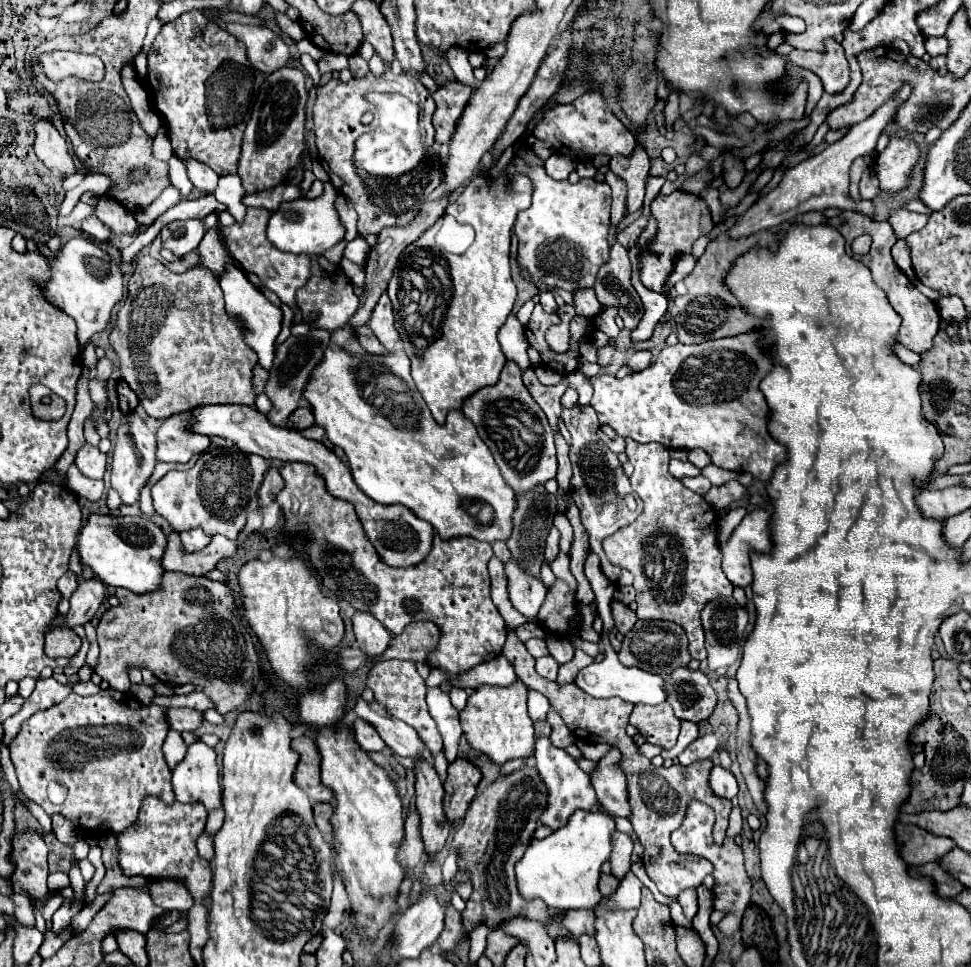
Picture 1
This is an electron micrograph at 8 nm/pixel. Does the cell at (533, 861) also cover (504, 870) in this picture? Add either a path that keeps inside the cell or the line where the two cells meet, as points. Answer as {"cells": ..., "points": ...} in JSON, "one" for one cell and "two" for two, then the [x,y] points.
{"cells":"two","points":[[533,839],[528,844],[523,858],[516,864],[515,875],[519,895],[522,895],[523,899],[543,900]]}

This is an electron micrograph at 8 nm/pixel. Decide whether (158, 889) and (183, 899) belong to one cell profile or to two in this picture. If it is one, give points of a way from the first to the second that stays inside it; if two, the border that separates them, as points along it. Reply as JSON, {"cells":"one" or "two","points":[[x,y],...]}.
{"cells":"one","points":[[170,893]]}

